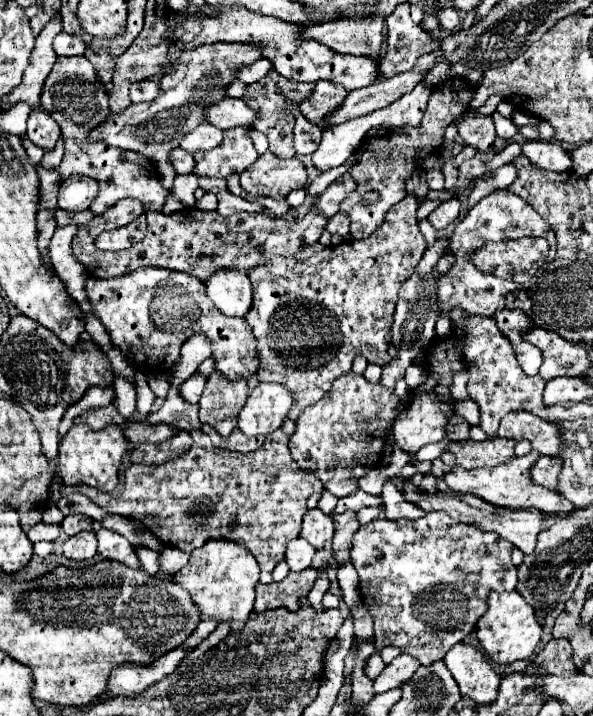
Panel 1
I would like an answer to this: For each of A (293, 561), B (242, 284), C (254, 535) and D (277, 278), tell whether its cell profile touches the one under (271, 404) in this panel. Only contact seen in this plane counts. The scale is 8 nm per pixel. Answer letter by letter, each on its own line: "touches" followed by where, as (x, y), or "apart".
A: apart
B: apart
C: touches (272, 431)
D: touches (287, 389)

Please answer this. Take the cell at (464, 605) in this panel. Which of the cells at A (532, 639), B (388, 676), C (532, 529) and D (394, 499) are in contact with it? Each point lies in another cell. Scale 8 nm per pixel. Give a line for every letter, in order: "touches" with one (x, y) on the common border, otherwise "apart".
A: touches (487, 602)
B: touches (412, 656)
C: touches (474, 524)
D: touches (403, 518)

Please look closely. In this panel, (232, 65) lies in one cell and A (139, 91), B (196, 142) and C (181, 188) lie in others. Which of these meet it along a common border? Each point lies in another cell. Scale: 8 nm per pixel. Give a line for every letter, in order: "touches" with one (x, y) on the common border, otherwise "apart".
A: touches (154, 99)
B: touches (189, 131)
C: touches (172, 183)

